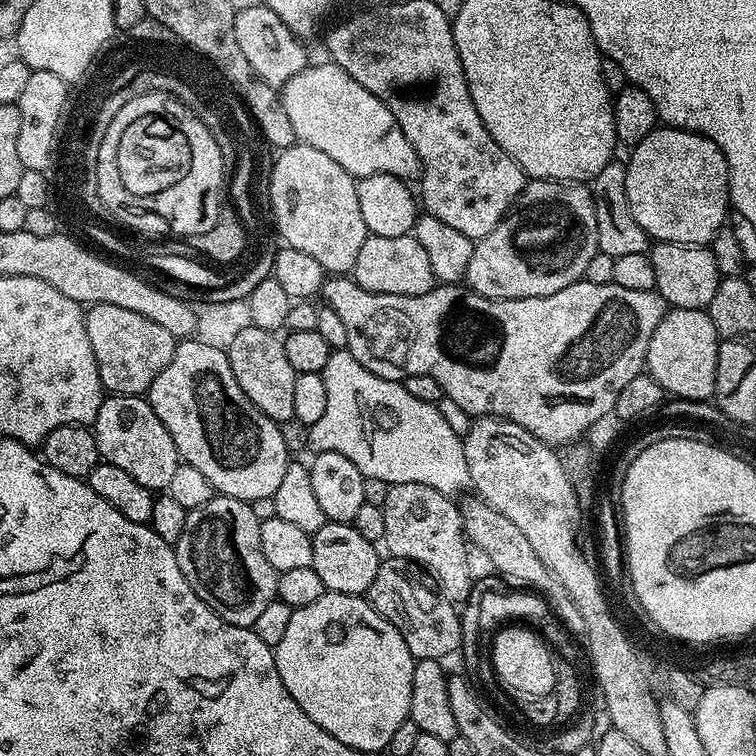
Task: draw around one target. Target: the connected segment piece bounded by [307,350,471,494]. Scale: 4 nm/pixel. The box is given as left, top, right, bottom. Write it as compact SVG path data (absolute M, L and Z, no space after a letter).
M347 350L332 351L330 362L326 362L322 375L326 382L326 410L322 418L318 418L318 422L307 429L313 453L343 454L350 458L350 462L354 462L354 466L358 466L363 476L382 478L382 482L390 486L414 482L445 494L469 487L471 478L463 454L463 439L450 430L450 422L442 418L435 404L414 398L414 394L408 393L399 380L387 380L366 370L366 366L362 366L362 362L358 362L358 358L354 358L354 354Z

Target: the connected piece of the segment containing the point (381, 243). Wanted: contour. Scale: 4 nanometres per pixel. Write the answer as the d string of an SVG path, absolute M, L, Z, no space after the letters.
M410 234L398 238L368 235L366 242L362 242L362 250L354 261L350 275L358 282L358 286L362 286L362 290L378 294L417 296L426 294L438 283L434 278L434 270L430 270L424 247Z

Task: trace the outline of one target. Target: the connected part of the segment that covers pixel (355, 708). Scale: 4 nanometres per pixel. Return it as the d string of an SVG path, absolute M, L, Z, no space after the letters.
M326 590L322 598L310 602L310 606L294 608L274 655L282 686L286 686L290 698L294 698L294 702L298 702L298 706L302 706L326 734L334 734L338 742L365 754L383 753L390 738L394 738L403 724L409 723L410 686L414 686L416 660L400 631L373 610L364 596Z

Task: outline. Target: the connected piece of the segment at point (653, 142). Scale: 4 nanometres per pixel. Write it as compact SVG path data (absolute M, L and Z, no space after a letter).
M657 126L642 142L631 149L632 157L626 160L626 202L634 222L646 230L656 242L707 245L719 228L725 227L724 215L730 212L728 194L728 163L722 150L708 136L685 128Z

